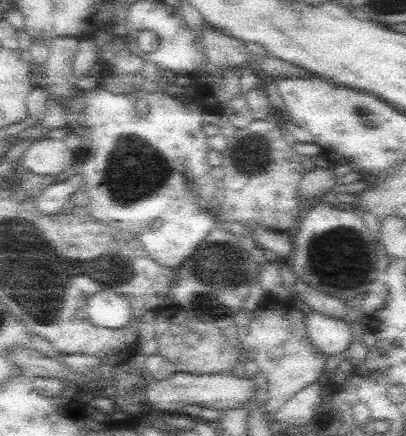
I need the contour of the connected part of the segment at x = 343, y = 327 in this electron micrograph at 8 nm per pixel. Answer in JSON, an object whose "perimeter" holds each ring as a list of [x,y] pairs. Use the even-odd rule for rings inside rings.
{"perimeter":[[[311,309],[306,312],[306,332],[317,346],[327,356],[346,356],[346,350],[353,341],[352,325],[346,319],[328,316]]]}

